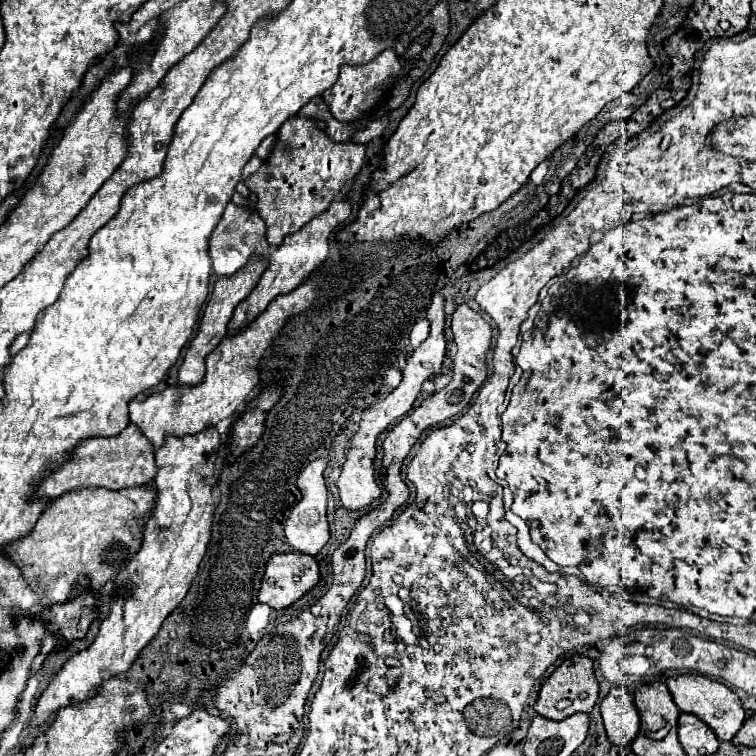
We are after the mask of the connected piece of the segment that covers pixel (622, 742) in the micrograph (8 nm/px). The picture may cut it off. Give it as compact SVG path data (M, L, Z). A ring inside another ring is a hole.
M613 687L601 703L601 717L613 745L627 747L639 733L639 711L627 687Z

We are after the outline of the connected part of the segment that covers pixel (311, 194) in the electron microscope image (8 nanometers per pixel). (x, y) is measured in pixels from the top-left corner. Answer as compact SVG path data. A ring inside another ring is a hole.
M289 119L279 129L279 139L261 169L245 181L249 191L257 195L257 211L267 223L269 245L277 247L283 237L299 231L313 217L321 215L345 183L359 173L363 157L365 145L353 141L335 143L315 127L313 119Z

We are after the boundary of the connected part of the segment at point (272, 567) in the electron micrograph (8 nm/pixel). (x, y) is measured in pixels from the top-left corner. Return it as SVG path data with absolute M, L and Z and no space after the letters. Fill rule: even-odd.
M275 553L265 565L259 601L271 609L285 609L319 583L319 567L313 555Z

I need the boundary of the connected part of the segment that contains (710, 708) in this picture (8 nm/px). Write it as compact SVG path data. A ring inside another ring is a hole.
M693 673L679 675L679 677L669 677L665 683L667 683L667 687L673 695L675 705L685 713L693 713L699 719L703 719L719 739L729 741L741 729L741 723L745 719L745 711L743 711L743 705L739 701L739 697L727 685L723 685L719 681L713 681L713 679L707 679L703 675L693 675Z

